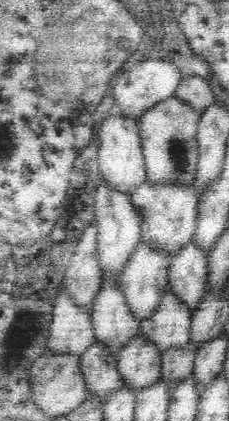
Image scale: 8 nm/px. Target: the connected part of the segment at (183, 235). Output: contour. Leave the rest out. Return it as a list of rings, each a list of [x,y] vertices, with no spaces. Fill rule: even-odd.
[[[145,180],[131,196],[131,201],[142,219],[140,240],[148,243],[152,249],[160,251],[162,255],[166,255],[168,259],[194,240],[199,203],[194,185],[189,187],[154,185]]]

